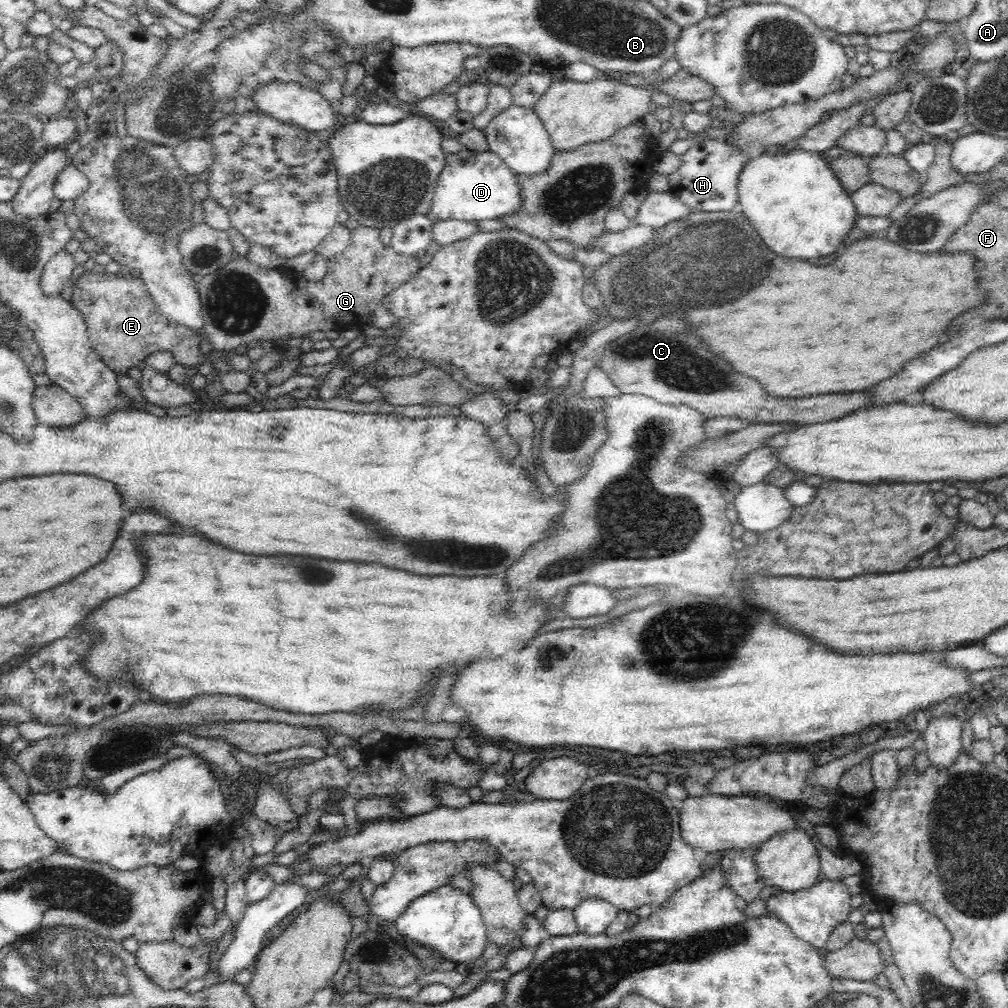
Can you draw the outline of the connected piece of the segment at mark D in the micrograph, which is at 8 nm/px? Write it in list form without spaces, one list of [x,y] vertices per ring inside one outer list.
[[[461,149],[457,153],[445,154],[444,166],[442,166],[435,186],[431,208],[426,215],[432,223],[446,219],[478,222],[478,220],[492,220],[492,218],[512,214],[512,212],[520,209],[520,204],[520,187],[516,185],[514,173],[498,155],[488,150],[476,152],[470,149]]]

